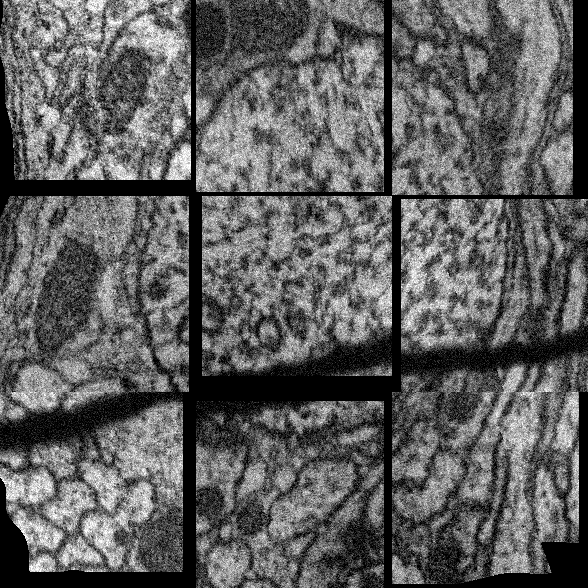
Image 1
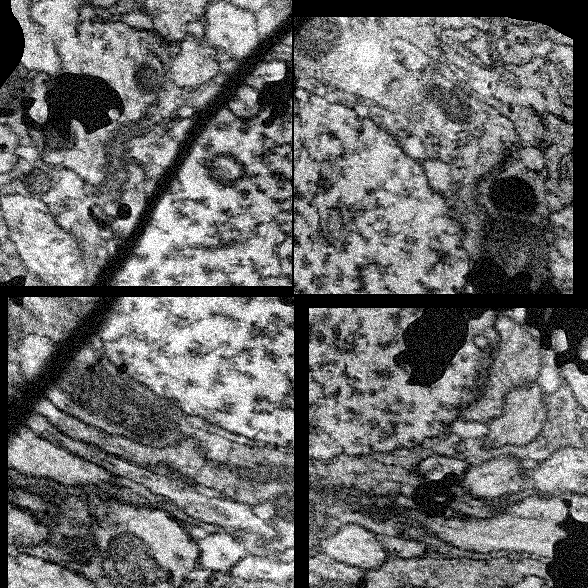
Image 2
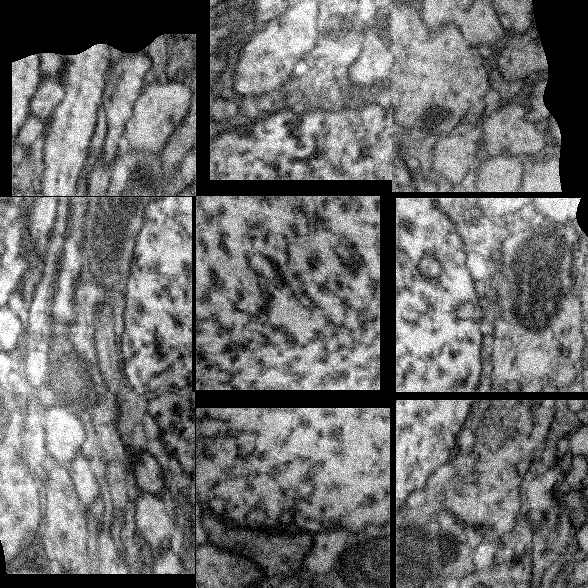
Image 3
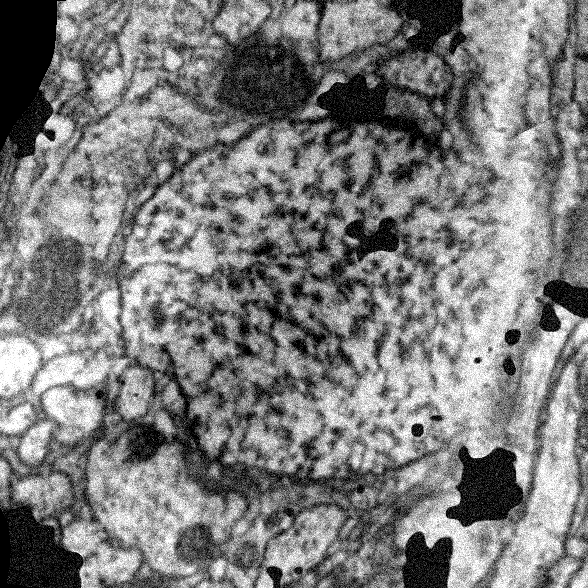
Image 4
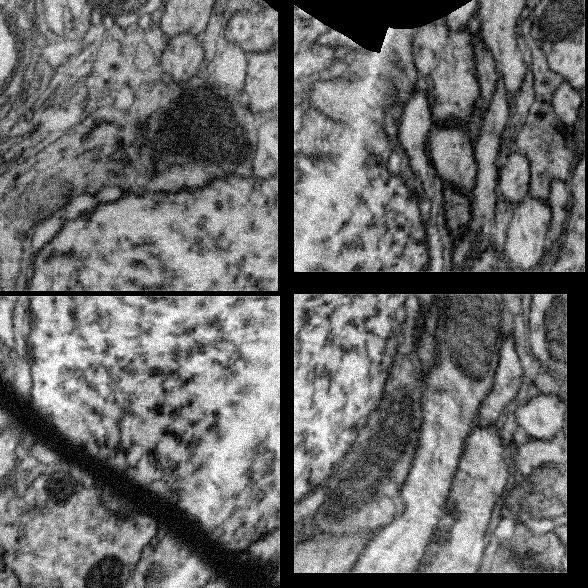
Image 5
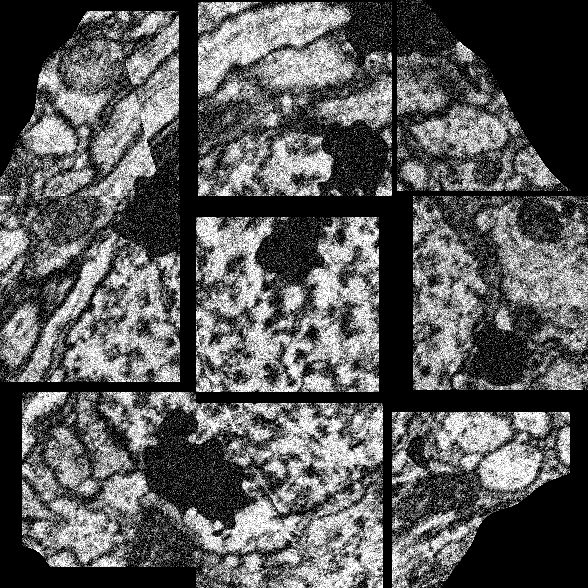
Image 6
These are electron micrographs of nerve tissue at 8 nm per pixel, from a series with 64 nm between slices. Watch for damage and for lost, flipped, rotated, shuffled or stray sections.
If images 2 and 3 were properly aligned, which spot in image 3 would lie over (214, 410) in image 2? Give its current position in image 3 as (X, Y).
(136, 293)

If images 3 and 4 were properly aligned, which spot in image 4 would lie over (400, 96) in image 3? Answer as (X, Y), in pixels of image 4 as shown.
(173, 475)

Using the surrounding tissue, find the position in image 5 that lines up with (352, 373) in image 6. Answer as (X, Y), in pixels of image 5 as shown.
(127, 435)

